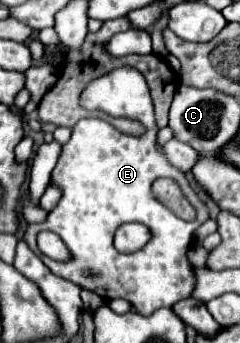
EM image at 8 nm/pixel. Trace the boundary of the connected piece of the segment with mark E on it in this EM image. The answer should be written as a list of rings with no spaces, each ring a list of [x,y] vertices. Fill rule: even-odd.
[[[146,87],[146,107],[142,107],[142,115],[138,115],[138,119],[134,117],[134,121],[142,123],[144,129],[146,129],[138,137],[122,133],[122,131],[114,129],[110,123],[106,123],[102,119],[80,119],[76,123],[76,127],[72,129],[72,137],[62,147],[62,155],[58,159],[58,165],[52,171],[52,181],[56,185],[60,185],[62,191],[64,191],[62,199],[54,207],[54,211],[50,211],[50,215],[48,215],[48,219],[44,223],[36,223],[36,225],[28,227],[28,231],[24,235],[24,241],[28,243],[28,247],[38,257],[42,257],[44,265],[54,275],[64,277],[64,279],[68,279],[72,283],[78,283],[82,289],[94,291],[94,293],[98,293],[106,301],[122,297],[122,299],[130,301],[136,307],[138,313],[150,315],[150,313],[154,313],[160,307],[172,307],[174,303],[190,297],[190,293],[194,289],[194,275],[192,275],[192,267],[190,267],[190,263],[186,259],[186,251],[192,245],[194,231],[208,219],[208,209],[196,197],[196,193],[190,187],[190,183],[186,181],[184,173],[178,171],[176,167],[172,167],[164,159],[164,155],[160,153],[160,147],[156,145],[156,131],[158,131],[158,127],[154,123],[154,107],[152,107],[152,99],[148,95],[148,87]],[[158,177],[170,177],[170,179],[174,179],[180,185],[184,197],[196,209],[196,219],[194,221],[184,221],[184,219],[176,217],[170,209],[166,209],[160,201],[156,201],[156,197],[152,195],[152,183]],[[130,221],[144,223],[144,225],[148,225],[152,229],[152,239],[143,248],[143,256],[140,256],[140,251],[124,255],[124,253],[118,253],[116,247],[114,247],[114,233],[116,233],[116,229],[122,223],[130,223]],[[42,229],[48,229],[48,231],[54,231],[56,235],[60,235],[60,239],[72,251],[74,259],[68,261],[68,263],[60,263],[60,261],[54,261],[50,257],[42,255],[38,245],[36,245],[36,237],[38,237],[38,233]]]

